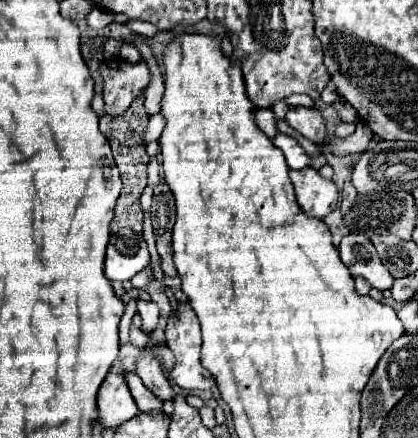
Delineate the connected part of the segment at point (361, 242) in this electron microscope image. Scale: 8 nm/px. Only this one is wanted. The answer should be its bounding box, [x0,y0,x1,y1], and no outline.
[337,234,393,290]

